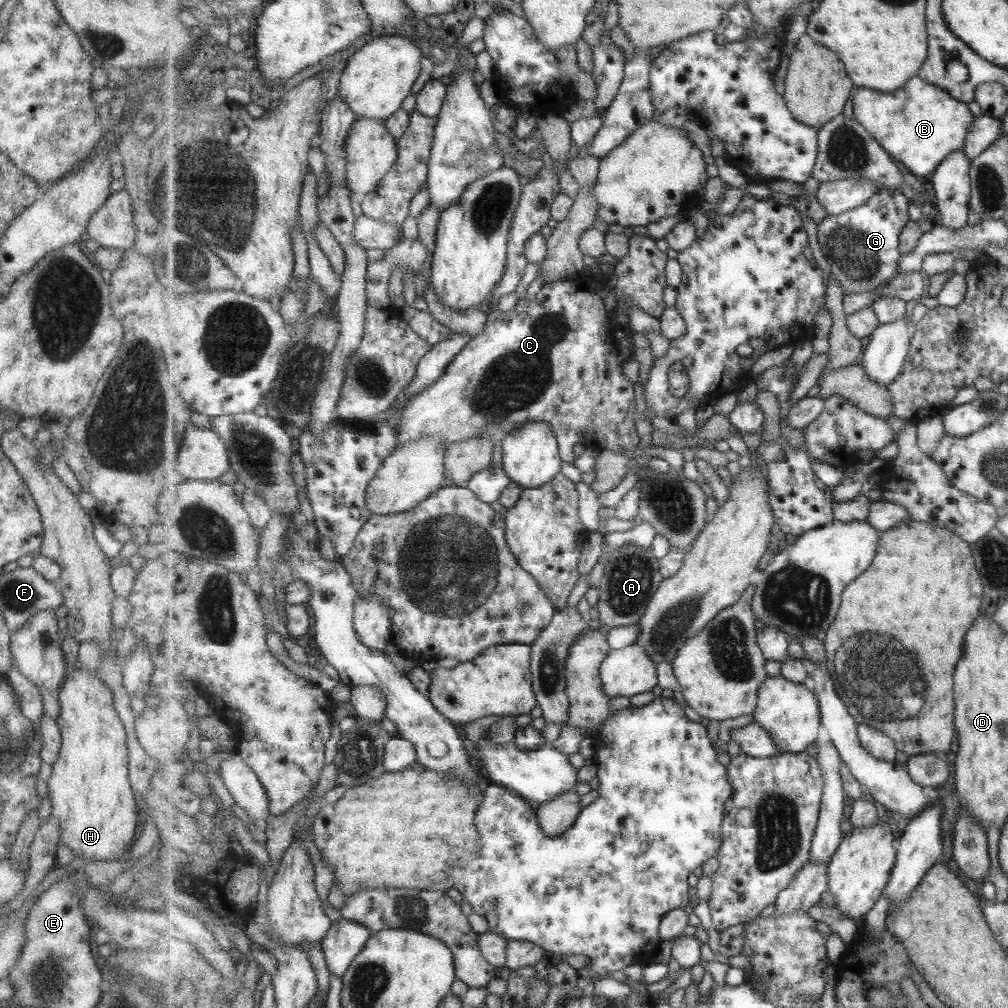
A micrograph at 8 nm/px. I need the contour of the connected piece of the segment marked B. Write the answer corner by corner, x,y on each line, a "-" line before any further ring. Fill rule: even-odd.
920,77
907,81
904,89
895,92
880,92
867,88
857,87
852,93
853,116
876,138
889,155
900,164
904,170
924,180
933,175
941,162
949,158
957,150
964,149
966,138
973,125
973,116
969,114
966,102
959,102
952,98
947,91

